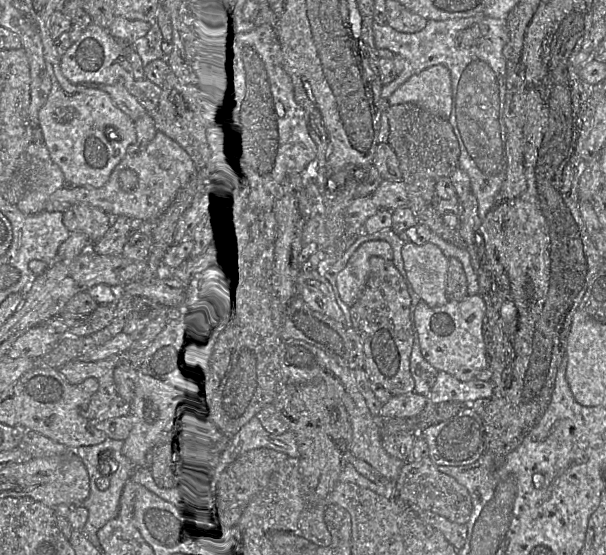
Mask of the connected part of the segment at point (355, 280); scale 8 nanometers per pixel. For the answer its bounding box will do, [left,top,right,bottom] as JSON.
[336,240,393,307]

